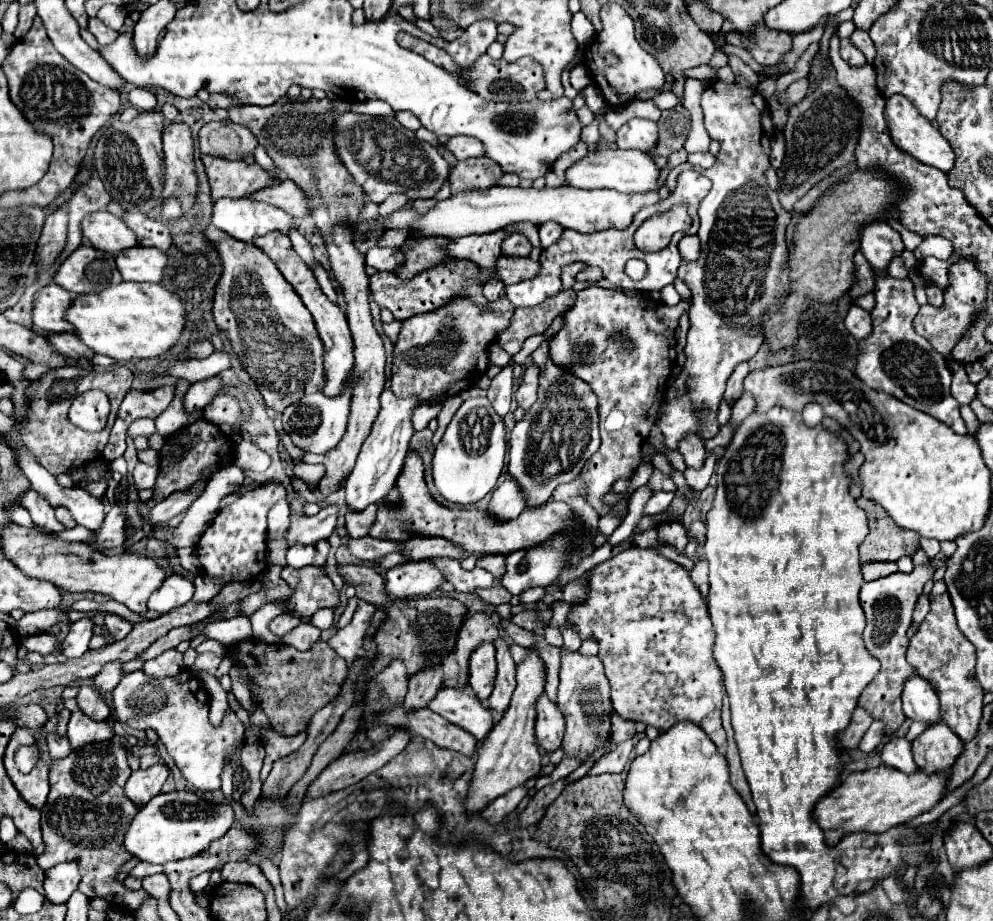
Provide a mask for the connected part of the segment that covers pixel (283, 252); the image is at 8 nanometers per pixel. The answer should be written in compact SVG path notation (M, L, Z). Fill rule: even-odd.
M273 232L269 235L258 236L252 240L254 246L258 246L269 258L276 264L276 268L282 272L282 276L286 278L288 284L292 284L292 288L296 290L296 294L300 296L300 300L304 302L304 306L310 310L314 322L316 322L316 330L318 330L318 336L324 344L324 388L322 388L322 394L324 396L340 396L346 382L348 382L348 376L354 368L354 352L352 352L352 336L350 336L350 330L348 330L348 320L346 320L346 314L342 312L340 306L332 304L326 294L320 290L312 270L306 266L306 262L294 252L291 241L288 236L284 236L280 233Z

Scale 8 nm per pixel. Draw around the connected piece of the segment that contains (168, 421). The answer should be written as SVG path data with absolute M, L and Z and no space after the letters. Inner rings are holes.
M180 378L180 384L178 384L178 392L174 396L174 400L170 402L170 406L156 418L156 428L158 428L158 434L160 436L170 436L174 432L178 432L182 426L186 424L192 424L196 420L202 418L202 412L186 412L184 406L182 406L182 396L186 394L190 382Z

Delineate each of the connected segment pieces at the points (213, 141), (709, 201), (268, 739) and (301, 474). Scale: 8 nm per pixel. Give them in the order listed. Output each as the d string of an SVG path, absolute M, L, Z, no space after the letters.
M230 120L210 122L200 130L202 154L224 156L228 160L242 160L246 154L254 152L254 148L256 148L254 134Z
M714 82L702 94L702 110L704 110L704 126L710 138L718 140L722 146L720 154L716 156L716 164L706 170L694 168L688 162L680 164L671 170L665 186L670 193L673 192L678 175L687 169L702 172L714 184L710 194L700 204L700 230L698 230L698 238L702 244L700 258L694 262L682 260L678 268L678 278L692 290L690 332L688 332L688 344L684 348L686 354L684 370L688 374L686 388L690 392L692 410L710 410L716 414L720 400L724 396L726 380L730 378L734 368L740 362L750 360L764 342L762 336L750 338L750 330L760 324L766 306L784 302L788 294L788 270L786 270L788 246L784 240L784 232L790 222L790 212L784 210L784 206L778 200L778 194L770 190L764 176L766 168L770 166L768 152L770 152L770 140L774 136L774 124L766 102L762 102L762 96L752 94L752 90L742 88L738 84Z
M262 730L264 734L264 748L266 748L266 758L264 758L264 766L262 766L262 772L260 772L260 778L266 780L266 776L270 774L272 770L272 764L284 756L288 756L290 752L298 750L304 740L306 740L306 734L298 734L298 736L292 736L292 738L286 738L286 736L280 736L276 730Z
M302 463L294 467L294 476L302 479L308 485L308 489L312 492L318 490L319 481L325 475L325 466L322 464L306 464Z

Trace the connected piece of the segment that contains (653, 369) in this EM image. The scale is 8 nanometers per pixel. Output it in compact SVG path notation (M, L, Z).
M592 286L580 290L576 294L576 306L564 316L566 326L550 340L550 356L558 366L572 370L572 374L580 376L584 382L592 386L600 400L600 436L602 444L600 450L584 464L582 478L586 484L586 502L598 512L606 514L614 510L622 514L624 508L606 508L602 504L602 496L612 488L612 484L620 478L630 478L640 464L640 446L646 442L648 432L656 420L654 412L650 410L658 398L658 410L664 398L666 382L672 374L672 364L676 360L676 338L674 332L678 328L678 318L686 310L686 302L676 306L666 306L656 302L648 296L626 296L618 290L608 290L600 286Z

